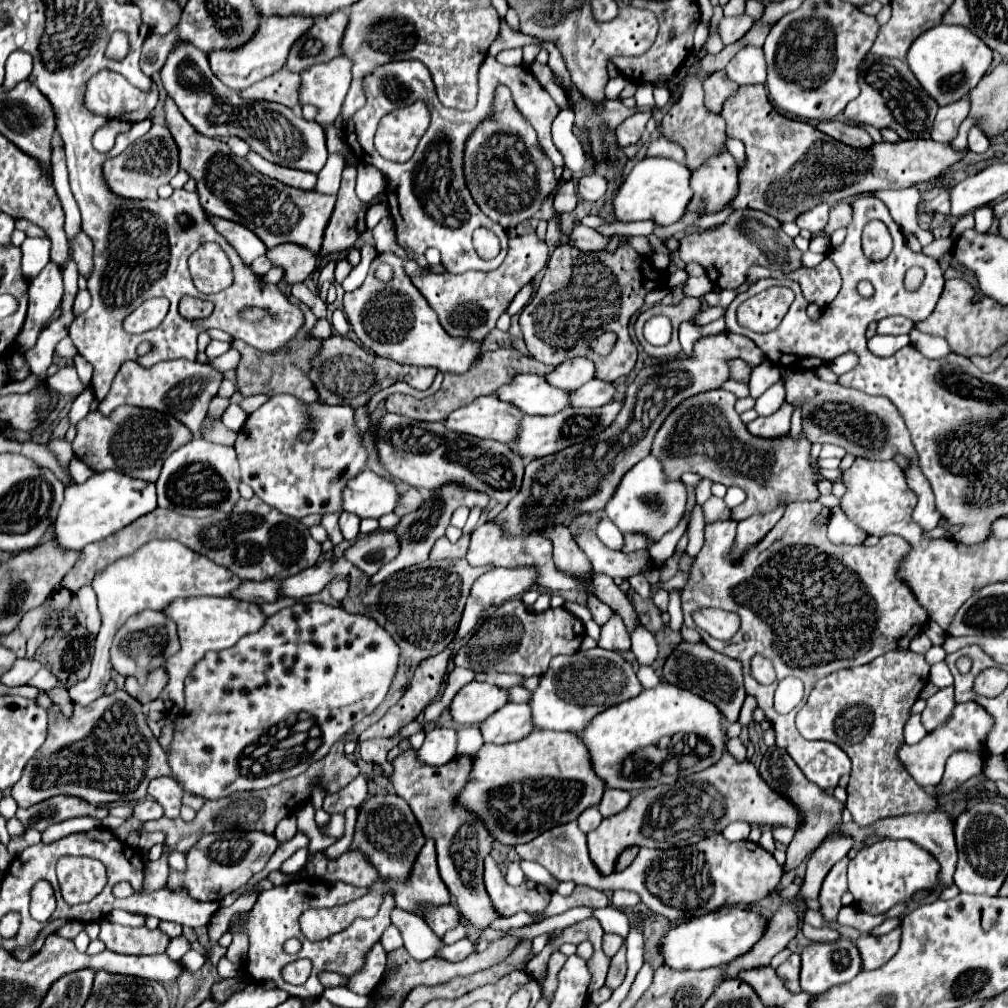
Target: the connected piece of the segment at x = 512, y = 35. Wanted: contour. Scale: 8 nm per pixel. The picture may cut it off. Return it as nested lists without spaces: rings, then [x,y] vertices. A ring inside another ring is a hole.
[[[501,21],[501,31],[499,37],[495,39],[495,43],[489,49],[489,55],[497,55],[501,49],[509,49],[509,47],[523,47],[523,45],[543,45],[543,43],[553,43],[553,41],[543,41],[537,37],[527,37],[519,31],[513,31],[507,21]]]

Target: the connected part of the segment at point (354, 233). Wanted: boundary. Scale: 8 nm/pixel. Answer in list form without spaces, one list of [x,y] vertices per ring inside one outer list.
[[[350,165],[343,171],[335,211],[331,215],[331,221],[329,221],[325,237],[323,237],[321,257],[351,249],[355,245],[355,241],[359,239],[359,235],[363,235],[367,229],[365,211],[373,203],[377,203],[377,197],[371,203],[361,203],[355,193],[356,179],[357,165]]]

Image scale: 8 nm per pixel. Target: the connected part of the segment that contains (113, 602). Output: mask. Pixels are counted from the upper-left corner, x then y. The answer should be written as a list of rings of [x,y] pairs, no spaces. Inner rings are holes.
[[[151,541],[145,543],[139,551],[135,551],[129,557],[123,557],[109,565],[105,571],[101,571],[93,579],[93,589],[99,599],[99,613],[101,613],[101,631],[97,635],[97,647],[93,657],[91,673],[85,681],[79,681],[69,689],[69,695],[73,703],[89,705],[97,697],[103,695],[103,689],[107,681],[111,679],[111,659],[109,649],[113,643],[115,633],[121,629],[121,625],[135,613],[145,609],[165,609],[169,603],[173,603],[177,597],[199,597],[199,595],[215,595],[225,597],[233,593],[241,585],[241,579],[233,575],[231,571],[225,571],[225,567],[213,563],[211,559],[205,559],[205,555],[197,555],[197,551],[185,547],[179,541]]]

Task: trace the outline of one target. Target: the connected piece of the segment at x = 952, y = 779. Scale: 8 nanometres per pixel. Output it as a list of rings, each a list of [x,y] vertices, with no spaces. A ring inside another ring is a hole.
[[[955,751],[947,759],[945,775],[939,783],[937,795],[955,791],[967,779],[981,775],[981,771],[983,771],[983,755],[981,753],[977,753],[977,751]]]

